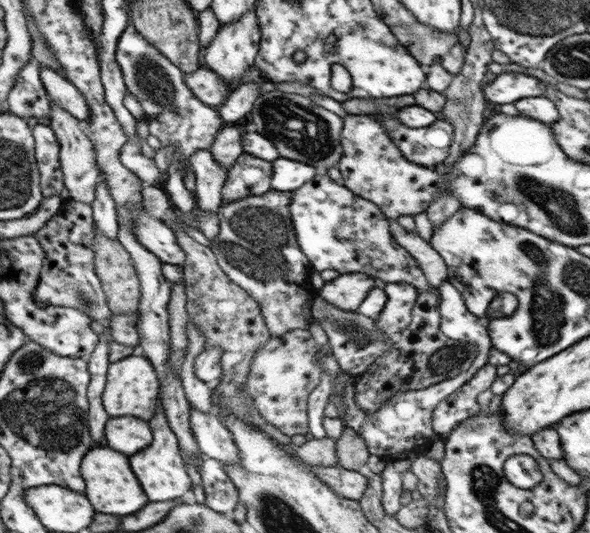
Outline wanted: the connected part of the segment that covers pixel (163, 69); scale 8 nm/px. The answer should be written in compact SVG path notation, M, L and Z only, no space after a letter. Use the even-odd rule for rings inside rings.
M133 20L128 21L124 32L117 42L115 57L118 66L122 69L127 92L136 97L145 112L150 134L160 140L166 162L168 163L168 178L164 192L171 203L183 213L195 213L197 210L195 196L185 188L184 169L190 167L190 157L197 150L210 150L216 135L227 126L219 111L213 110L203 103L188 88L185 73L163 52L150 44L134 26ZM182 157L182 160L178 160Z

